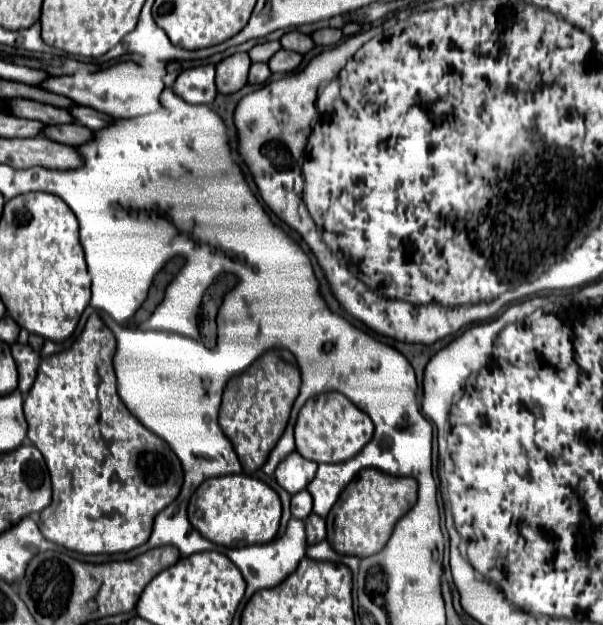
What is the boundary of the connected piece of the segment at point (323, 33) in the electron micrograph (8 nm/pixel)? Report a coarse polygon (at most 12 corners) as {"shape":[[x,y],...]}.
{"shape":[[324,28],[312,34],[318,46],[336,46],[344,38],[342,30]]}

